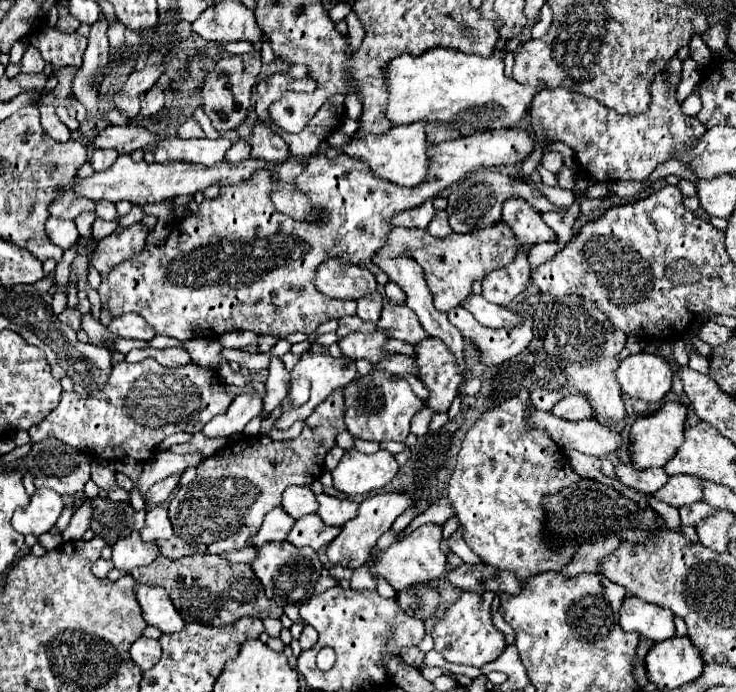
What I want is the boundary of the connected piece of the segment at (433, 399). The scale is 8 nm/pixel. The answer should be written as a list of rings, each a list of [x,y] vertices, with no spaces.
[[[431,337],[415,345],[415,363],[417,363],[417,377],[429,389],[429,397],[425,405],[435,413],[447,411],[457,395],[457,387],[463,383],[465,365],[455,365],[455,357],[451,357],[451,351],[439,339],[431,339]]]

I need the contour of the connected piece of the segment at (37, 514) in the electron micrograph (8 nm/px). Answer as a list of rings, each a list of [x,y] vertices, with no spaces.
[[[37,489],[29,505],[19,507],[13,515],[13,529],[21,535],[43,535],[59,519],[63,511],[63,497],[49,489]]]

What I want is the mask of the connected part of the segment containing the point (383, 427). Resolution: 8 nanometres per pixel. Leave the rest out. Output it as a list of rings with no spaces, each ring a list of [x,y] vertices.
[[[371,371],[371,375],[367,377],[359,377],[355,381],[351,381],[351,385],[345,387],[345,425],[349,429],[349,433],[357,439],[367,439],[367,441],[405,441],[409,435],[409,423],[411,417],[423,409],[423,401],[411,391],[407,381],[391,381],[389,373],[381,373],[381,371]]]

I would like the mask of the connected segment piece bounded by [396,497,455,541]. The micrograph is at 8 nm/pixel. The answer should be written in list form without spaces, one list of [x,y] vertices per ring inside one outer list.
[[[441,497],[441,499],[437,499],[425,513],[417,516],[407,527],[405,530],[399,533],[399,537],[397,537],[397,541],[403,539],[407,535],[410,535],[417,527],[420,527],[423,524],[427,523],[445,523],[447,519],[451,519],[451,517],[455,517],[455,509],[453,509],[453,505],[451,505],[451,501],[447,499],[447,497]]]

